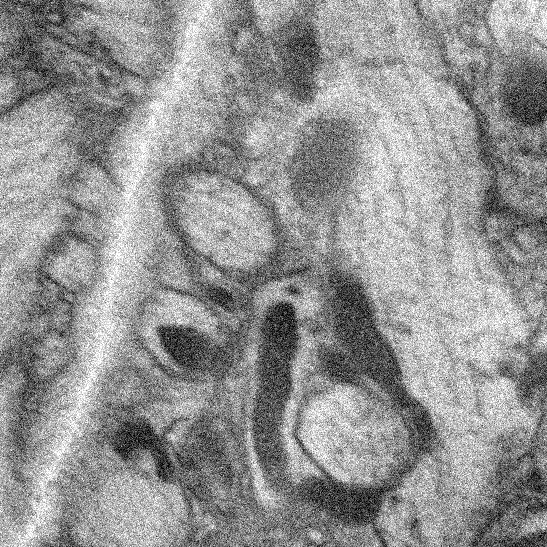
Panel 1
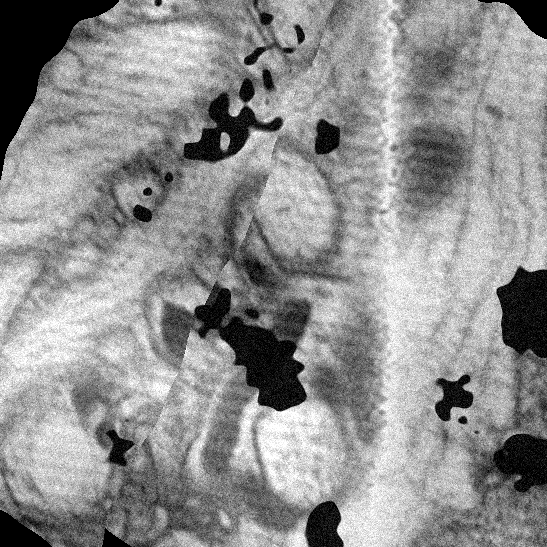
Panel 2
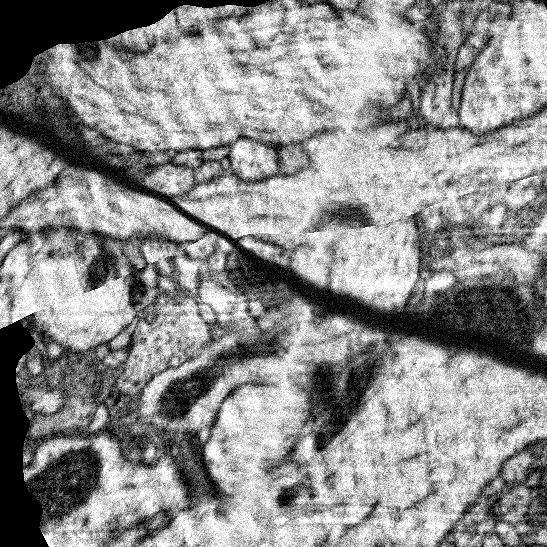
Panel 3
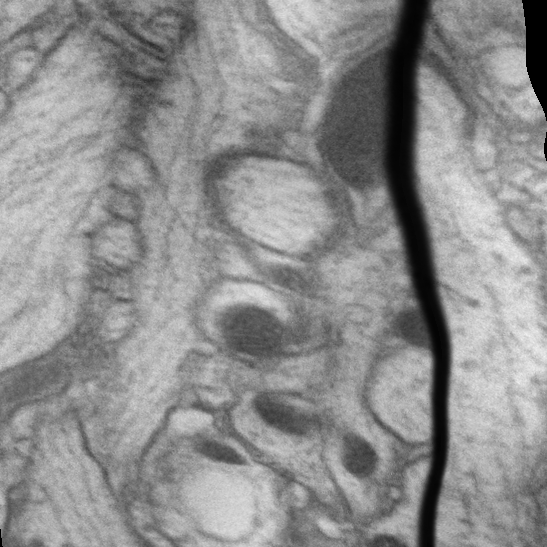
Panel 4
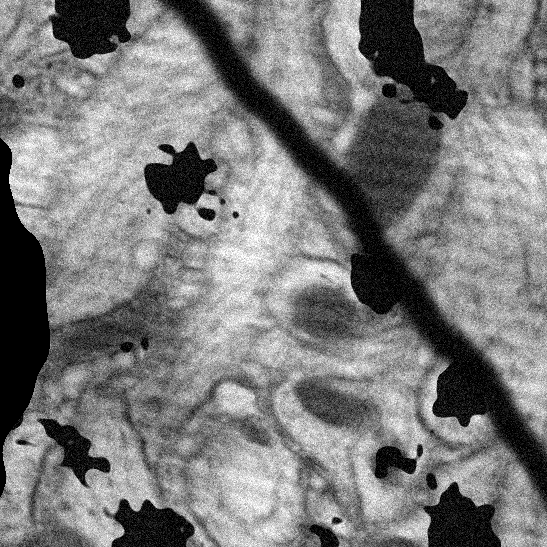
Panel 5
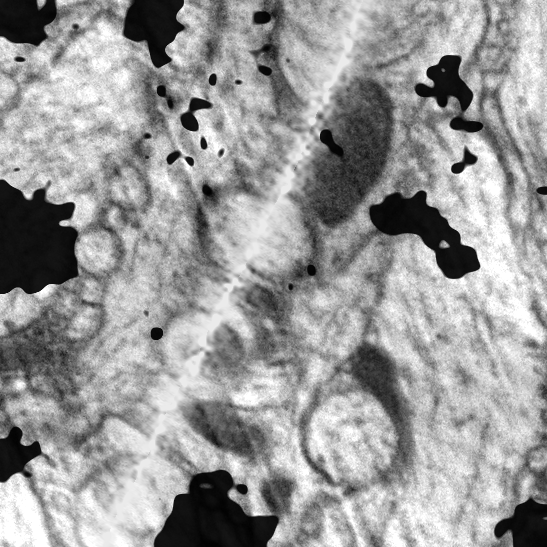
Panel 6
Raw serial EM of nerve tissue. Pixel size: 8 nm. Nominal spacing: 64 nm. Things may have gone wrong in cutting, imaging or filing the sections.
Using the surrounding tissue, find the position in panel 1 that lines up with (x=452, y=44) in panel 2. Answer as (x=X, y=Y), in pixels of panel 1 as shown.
(x=305, y=25)

